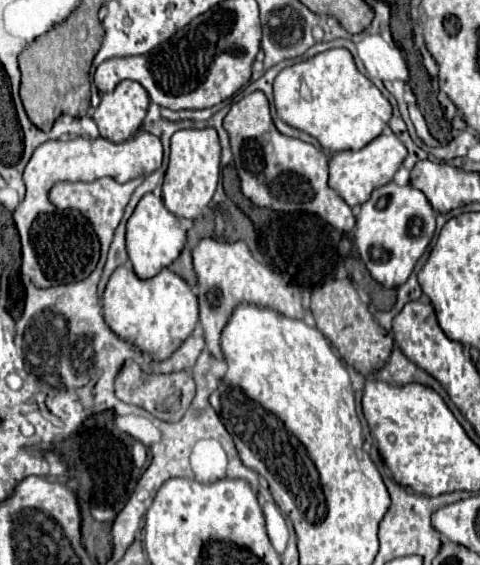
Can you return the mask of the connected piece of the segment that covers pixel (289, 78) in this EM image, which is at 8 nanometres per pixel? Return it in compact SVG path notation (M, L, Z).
M329 49L307 61L285 67L275 83L277 115L291 127L313 135L323 149L357 151L379 137L391 119L387 97L355 67L347 49Z

